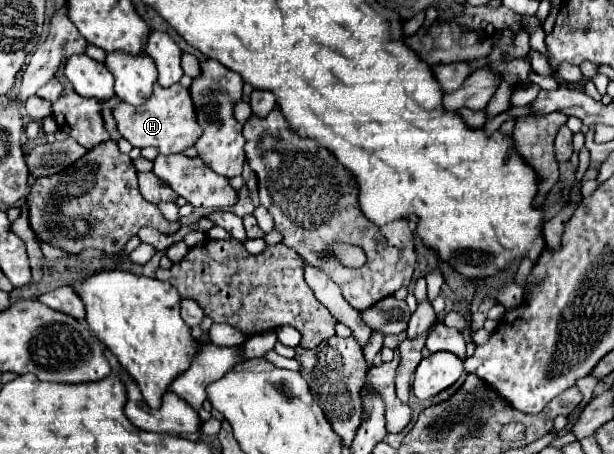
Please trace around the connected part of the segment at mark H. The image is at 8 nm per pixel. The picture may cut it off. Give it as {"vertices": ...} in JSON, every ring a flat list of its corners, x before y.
{"vertices":[[156,83,152,97,146,99,144,105,134,107,128,103,118,103,112,115,118,123,120,135,130,141,132,147,156,147,160,155,182,153,184,149,192,147,200,137,200,125,196,123,196,109,192,107,192,97,182,85,172,85,166,89]]}

